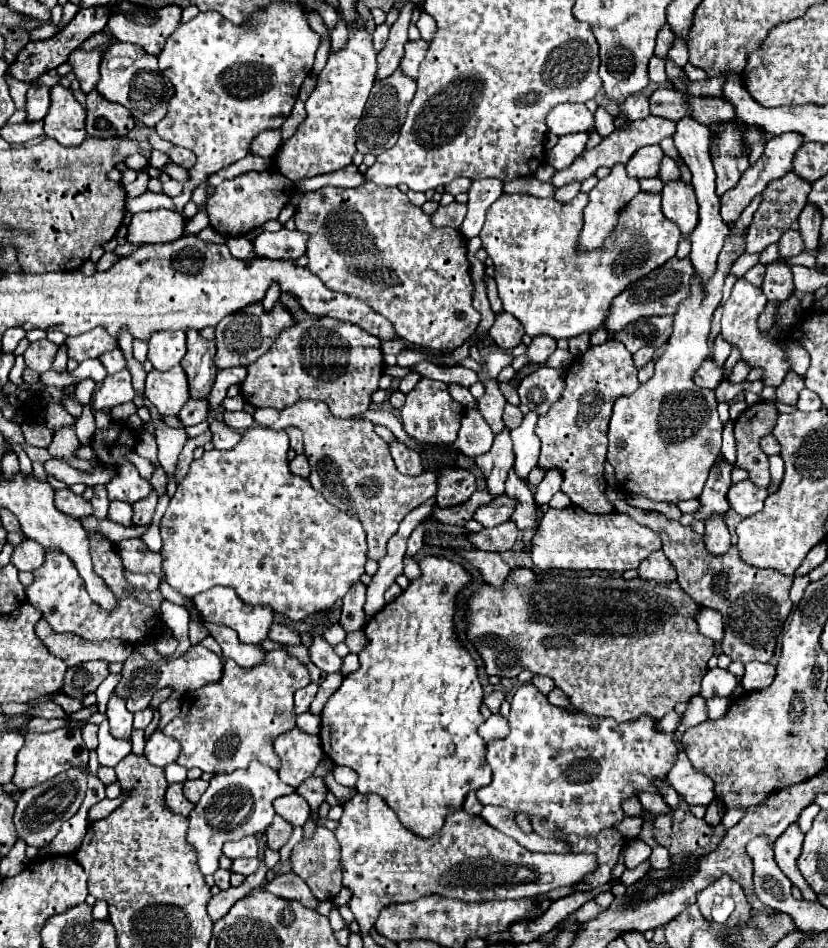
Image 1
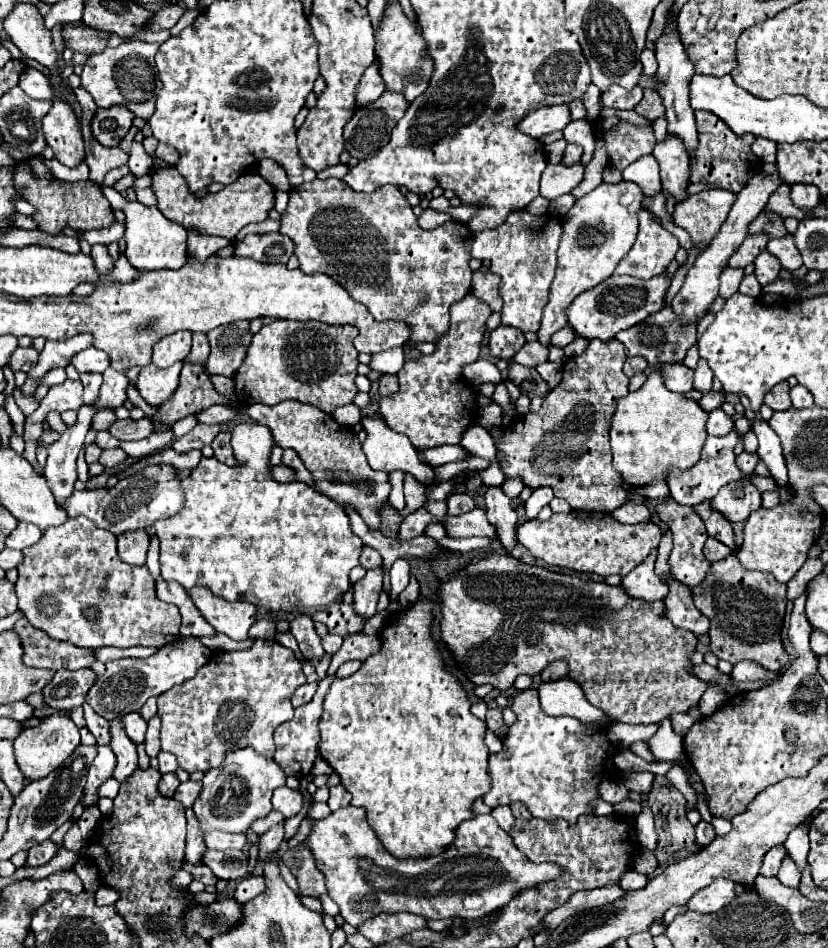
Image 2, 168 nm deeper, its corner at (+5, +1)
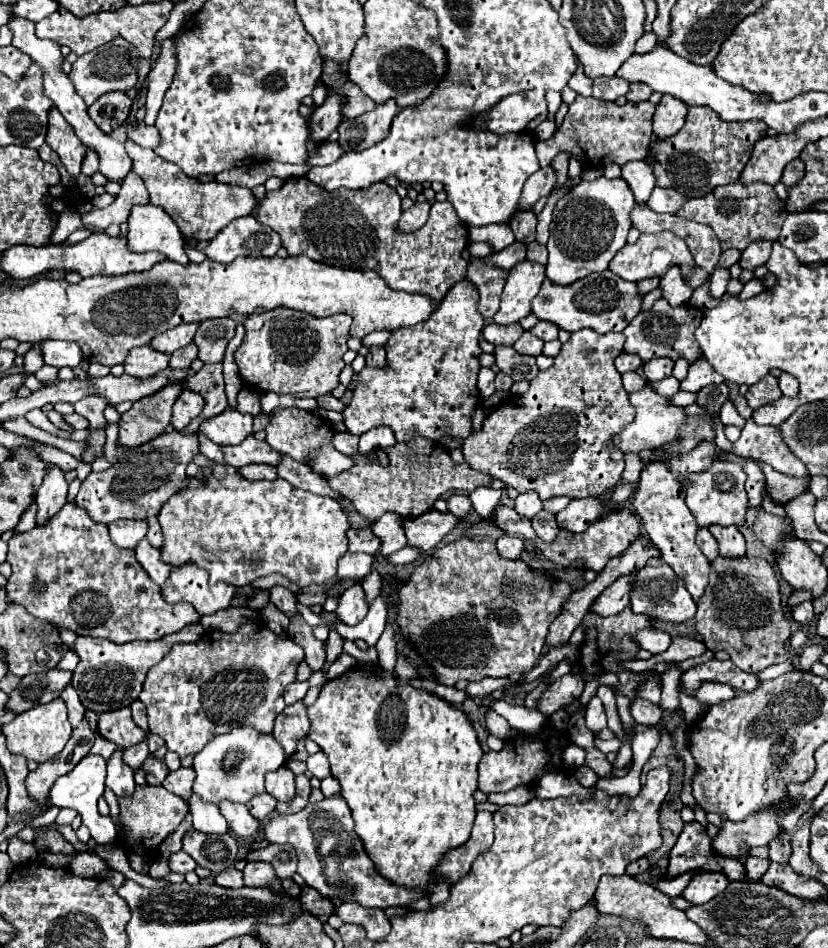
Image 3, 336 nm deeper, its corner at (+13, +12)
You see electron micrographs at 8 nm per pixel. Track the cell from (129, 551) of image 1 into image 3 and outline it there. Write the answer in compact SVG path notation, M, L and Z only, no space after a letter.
M117 520L109 524L111 540L113 544L121 548L135 548L145 538L147 532L147 522L145 520Z

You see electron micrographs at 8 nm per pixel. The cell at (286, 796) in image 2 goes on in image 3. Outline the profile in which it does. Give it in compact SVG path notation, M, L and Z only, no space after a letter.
M287 766L265 776L265 788L277 802L289 802L295 796L295 776Z

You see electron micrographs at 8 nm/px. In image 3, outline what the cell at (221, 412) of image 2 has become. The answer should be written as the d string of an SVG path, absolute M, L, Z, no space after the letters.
M183 390L173 406L171 424L175 426L175 430L183 430L193 418L197 418L201 414L203 406L205 406L205 398L201 394L197 394L193 390Z

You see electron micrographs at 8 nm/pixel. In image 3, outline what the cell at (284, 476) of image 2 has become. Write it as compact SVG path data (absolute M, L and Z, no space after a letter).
M247 464L239 468L239 472L249 480L275 480L277 478L277 468L269 464Z

